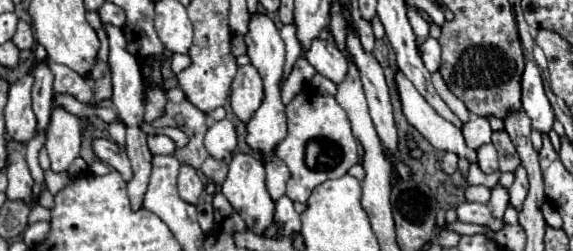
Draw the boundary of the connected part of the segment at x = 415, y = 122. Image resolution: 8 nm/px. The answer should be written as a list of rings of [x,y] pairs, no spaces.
[[[396,69],[396,85],[400,93],[402,113],[408,119],[412,127],[416,127],[424,139],[430,141],[434,149],[456,153],[458,157],[468,159],[468,163],[476,163],[478,155],[474,149],[470,149],[464,141],[464,135],[460,129],[456,129],[452,123],[442,119],[426,101],[420,97],[416,87]]]

